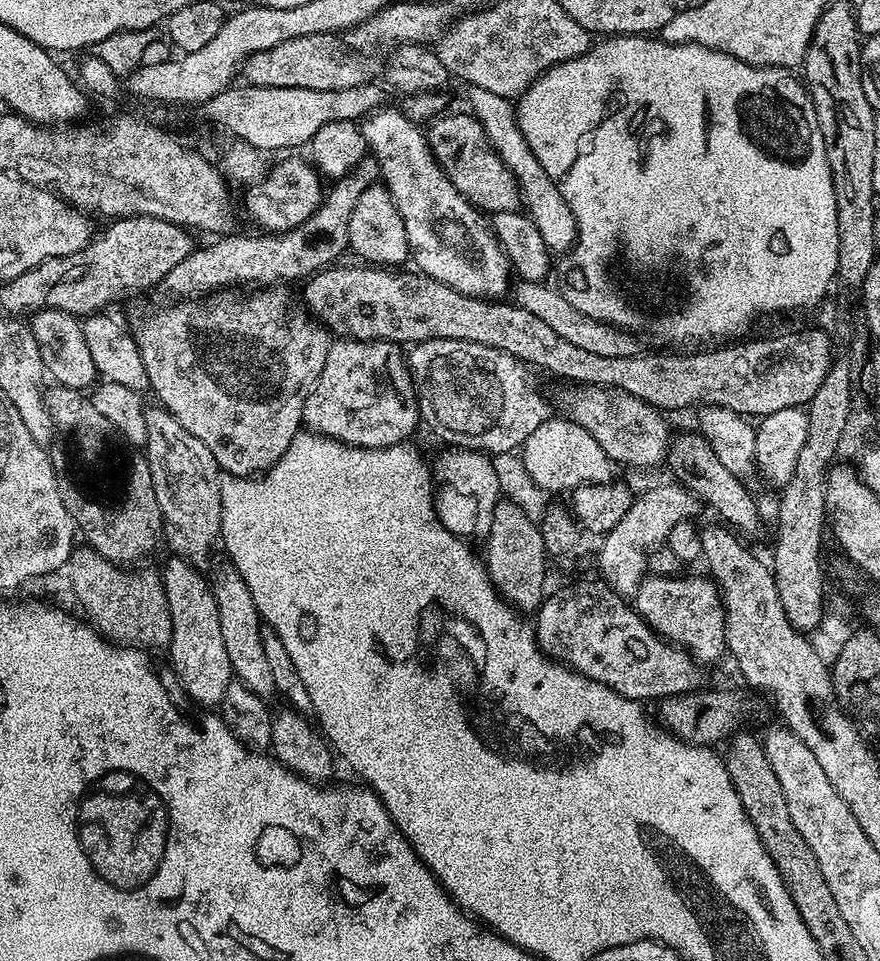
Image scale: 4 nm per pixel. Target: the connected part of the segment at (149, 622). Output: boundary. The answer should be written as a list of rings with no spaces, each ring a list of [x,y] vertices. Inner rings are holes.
[[[76,546],[68,556],[66,573],[77,602],[84,607],[87,623],[105,640],[125,648],[164,650],[171,642],[170,606],[164,583],[159,571],[140,567],[144,566],[121,566],[102,558],[93,548]]]

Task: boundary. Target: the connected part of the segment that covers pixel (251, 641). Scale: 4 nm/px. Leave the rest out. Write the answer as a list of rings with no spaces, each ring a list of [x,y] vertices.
[[[223,562],[210,573],[210,585],[214,601],[218,606],[219,625],[222,626],[223,645],[226,646],[227,657],[235,679],[241,680],[251,692],[263,698],[276,692],[273,671],[270,670],[262,646],[262,621],[258,606],[254,606],[254,594],[250,594],[250,586],[242,582],[242,574],[231,562]]]

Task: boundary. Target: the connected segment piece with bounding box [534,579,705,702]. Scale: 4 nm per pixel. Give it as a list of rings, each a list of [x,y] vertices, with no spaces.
[[[580,580],[545,595],[534,616],[540,651],[628,700],[659,702],[667,696],[703,689],[705,669],[698,661],[683,648],[659,636],[609,584],[596,580]]]

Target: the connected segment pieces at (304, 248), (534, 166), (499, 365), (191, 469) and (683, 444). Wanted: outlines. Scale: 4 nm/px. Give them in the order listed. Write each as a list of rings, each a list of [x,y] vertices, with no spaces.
[[[368,154],[365,155],[364,159],[358,161],[354,167],[352,167],[347,174],[341,177],[339,180],[335,181],[331,185],[332,189],[327,189],[326,195],[321,199],[320,207],[317,208],[314,214],[310,214],[310,218],[306,218],[306,222],[302,222],[298,227],[291,229],[287,232],[281,232],[279,234],[264,234],[264,237],[260,236],[236,236],[237,234],[224,234],[219,238],[213,239],[216,240],[213,244],[208,244],[205,248],[200,248],[200,246],[193,247],[192,253],[188,255],[186,258],[182,258],[182,262],[178,262],[178,266],[174,266],[174,270],[170,270],[170,274],[166,274],[166,278],[164,279],[164,283],[162,285],[163,291],[166,290],[170,295],[176,296],[172,298],[204,298],[209,294],[215,294],[221,290],[231,289],[233,286],[240,286],[236,284],[252,284],[248,286],[276,286],[281,282],[288,282],[284,280],[300,280],[303,281],[305,278],[312,275],[314,272],[321,272],[323,268],[327,268],[329,266],[335,265],[337,263],[336,260],[340,255],[345,251],[346,253],[349,251],[349,242],[348,242],[348,223],[350,222],[350,216],[354,211],[354,206],[358,205],[358,198],[361,197],[363,193],[367,190],[368,187],[375,185],[377,181],[381,179],[380,175],[380,167],[378,166],[378,162],[376,161],[375,156]]]
[[[481,87],[472,88],[469,93],[469,106],[467,105],[467,107],[470,109],[471,115],[481,122],[490,146],[515,176],[520,190],[521,203],[527,215],[540,230],[545,244],[550,251],[555,253],[558,251],[559,254],[562,254],[569,251],[576,243],[577,238],[577,222],[574,220],[573,211],[570,210],[569,203],[563,198],[560,188],[550,178],[550,174],[542,169],[542,164],[530,150],[529,143],[526,142],[526,138],[517,124],[513,103],[507,97],[492,94],[488,90],[482,90]]]
[[[421,340],[407,353],[406,365],[416,390],[420,419],[432,427],[438,439],[445,440],[445,445],[485,454],[512,452],[515,448],[517,451],[526,438],[530,438],[530,434],[550,418],[548,400],[540,393],[529,365],[502,350],[465,340]]]
[[[163,406],[145,407],[146,414],[146,442],[142,445],[143,459],[150,466],[150,478],[154,478],[154,495],[158,497],[158,507],[162,510],[164,519],[163,535],[166,544],[173,548],[183,560],[193,566],[203,566],[212,556],[212,551],[218,548],[220,527],[222,526],[222,473],[214,454],[174,418]]]
[[[699,431],[684,432],[677,440],[675,437],[666,464],[667,467],[672,467],[672,472],[676,475],[673,477],[692,492],[697,501],[704,503],[705,500],[725,520],[721,520],[725,525],[741,533],[752,532],[759,526],[760,512],[756,509],[755,498],[748,493],[748,488],[744,485],[747,483],[741,477],[730,474],[726,466],[722,466],[718,454],[714,454],[710,442],[705,436],[701,436]]]

